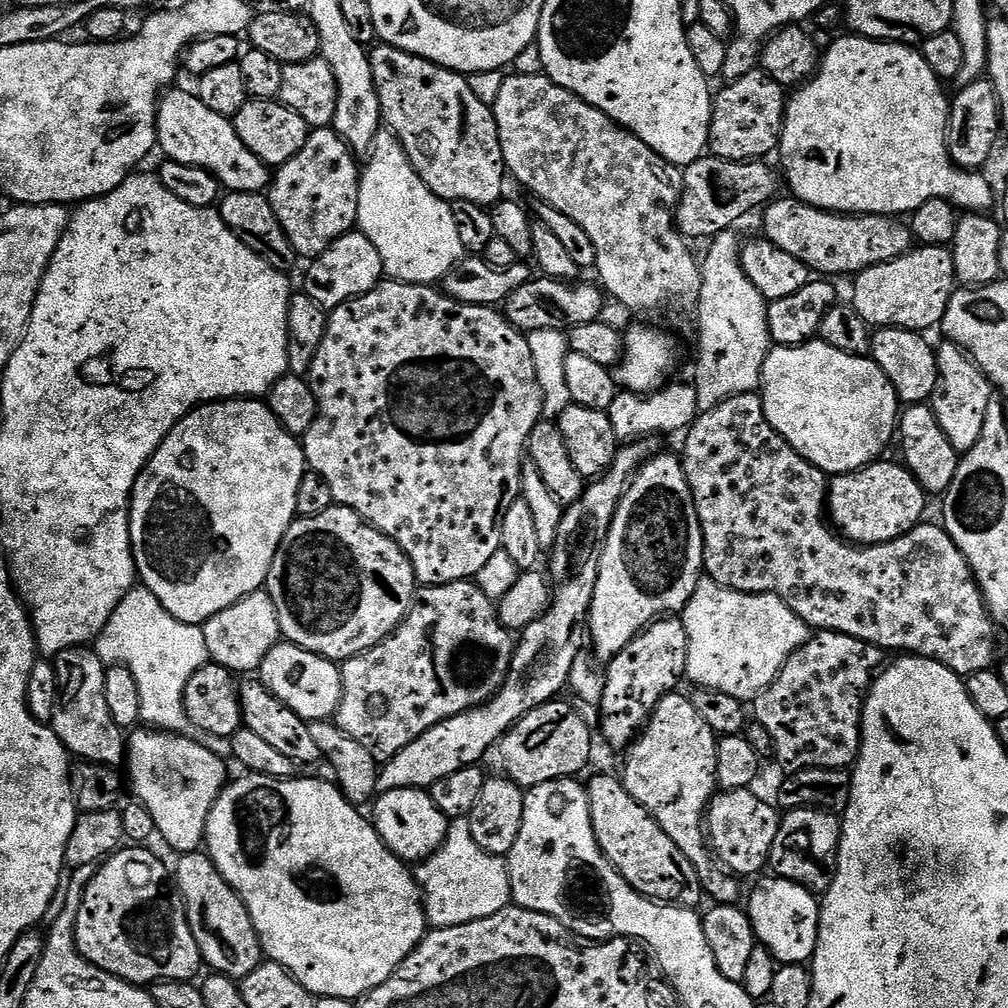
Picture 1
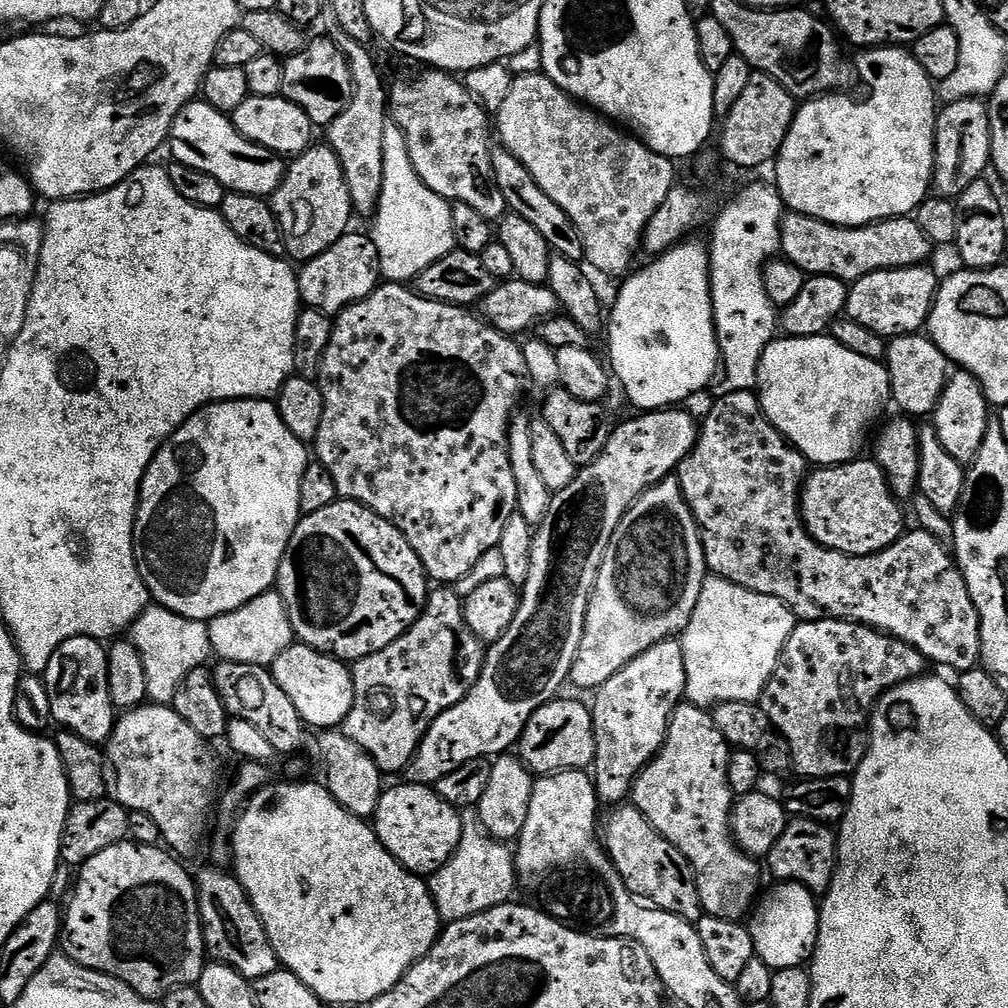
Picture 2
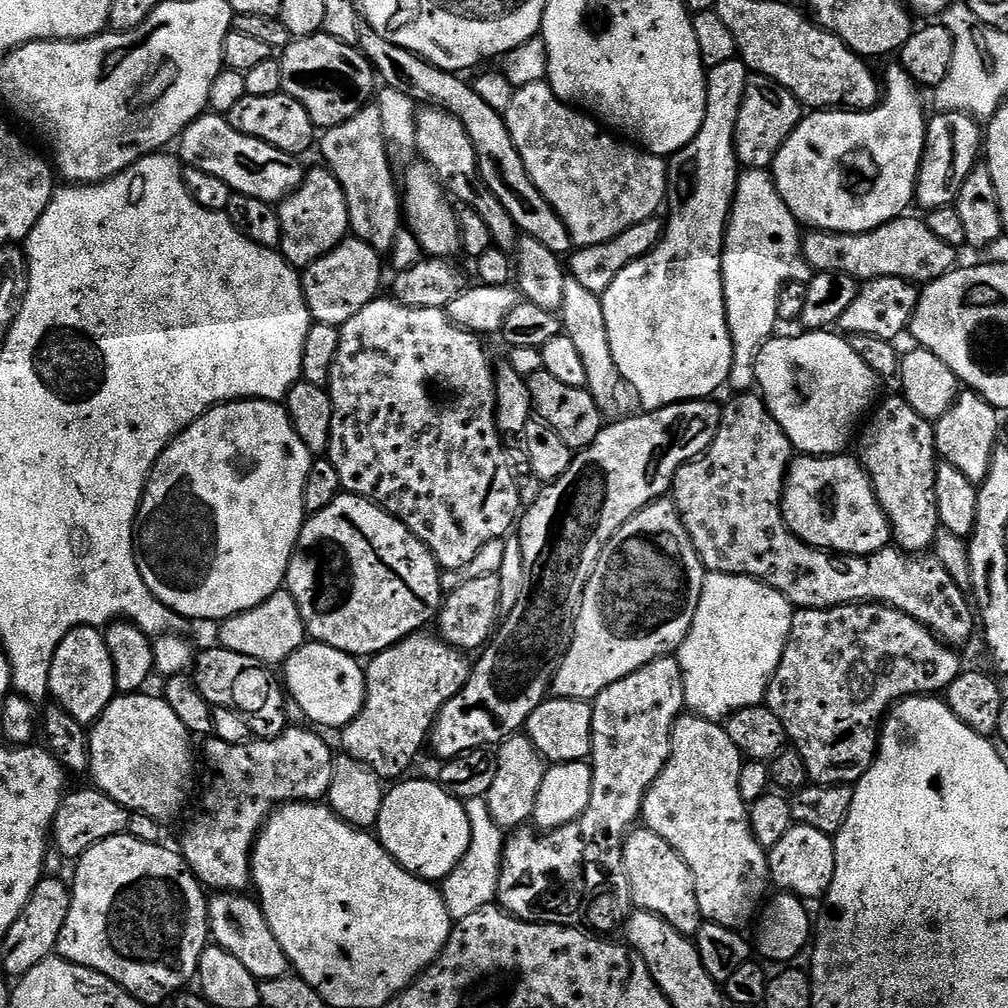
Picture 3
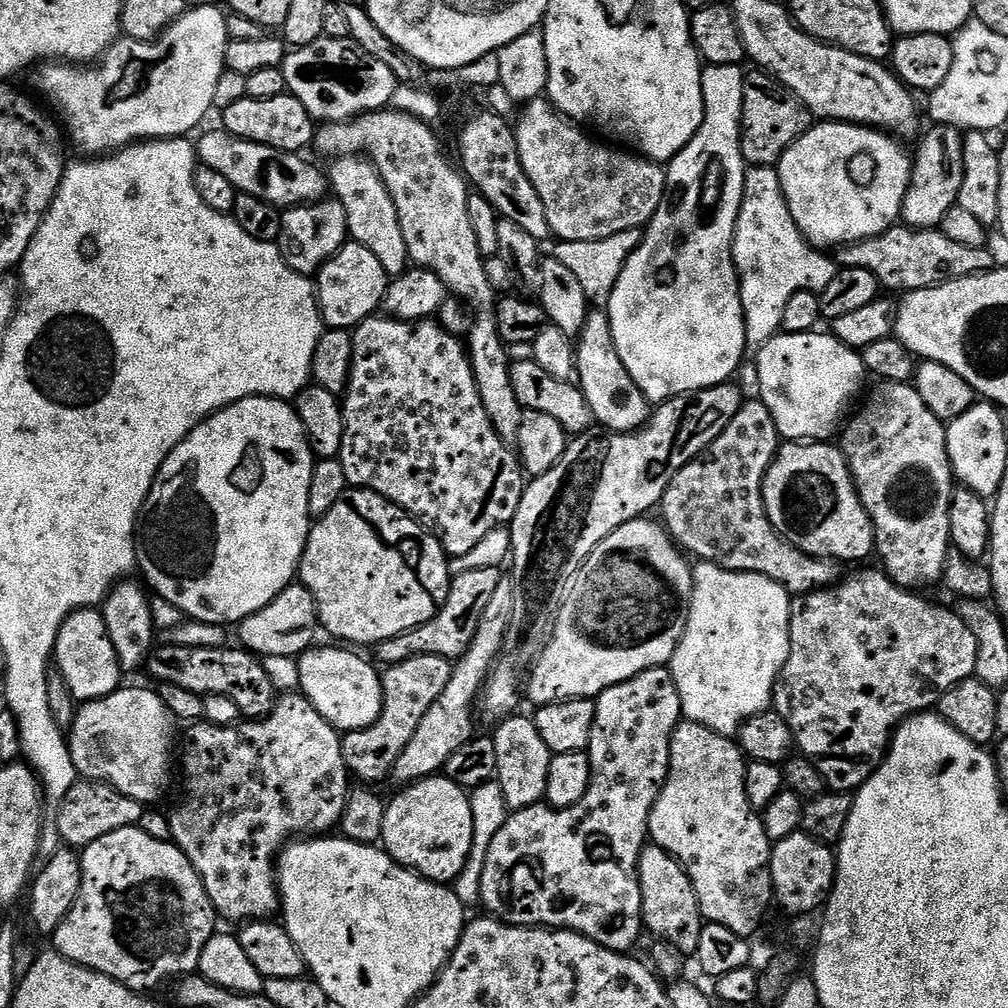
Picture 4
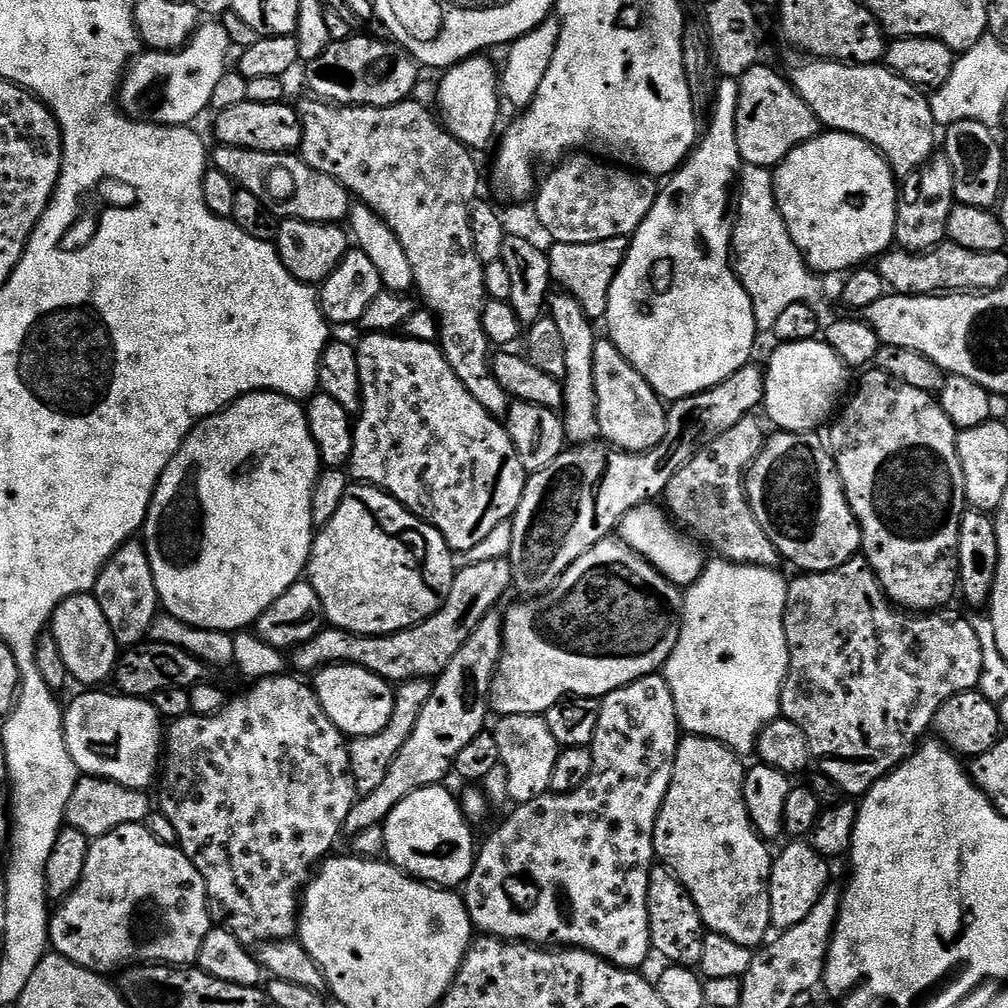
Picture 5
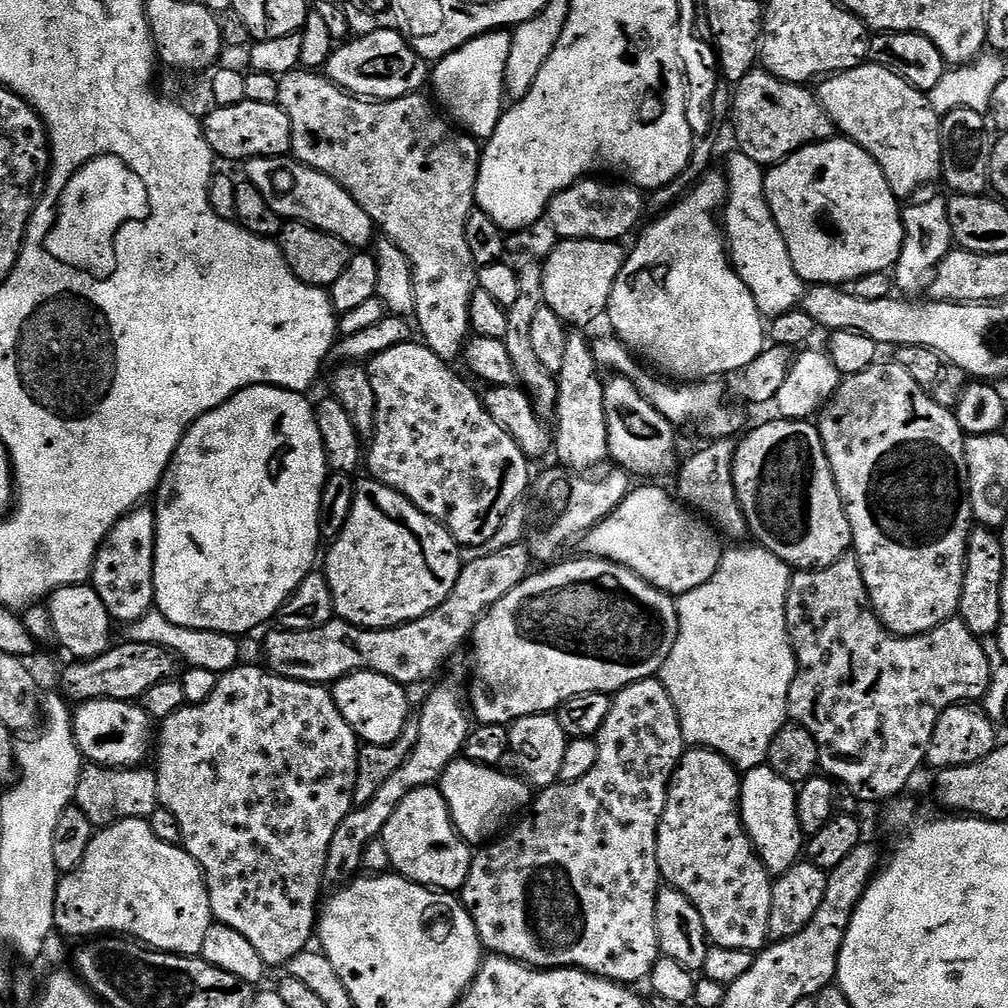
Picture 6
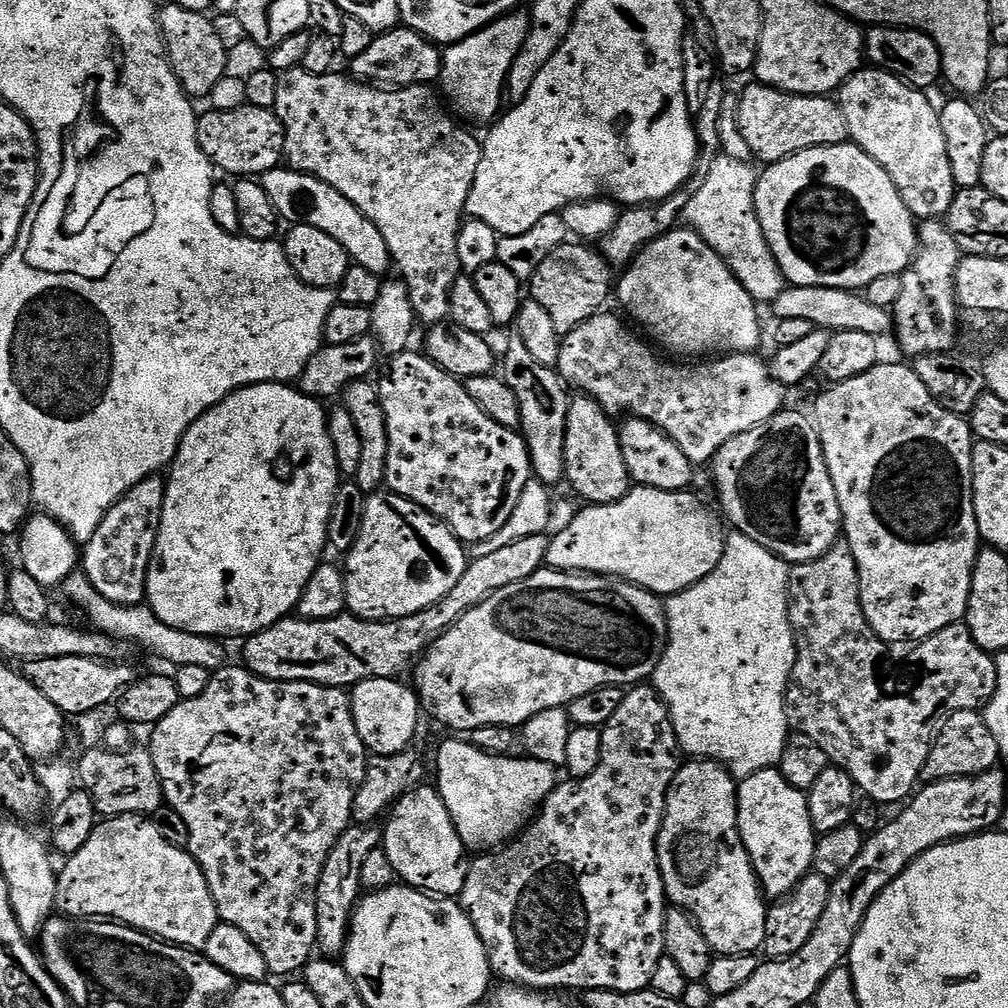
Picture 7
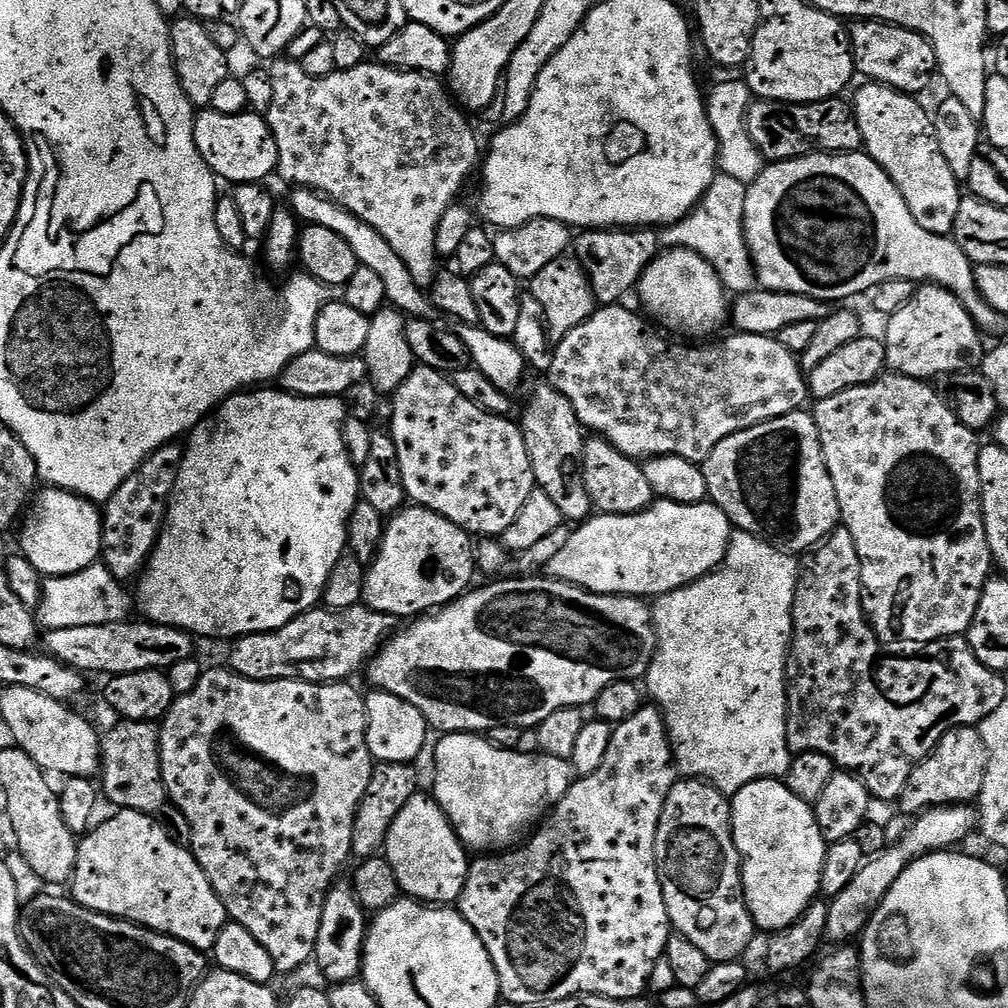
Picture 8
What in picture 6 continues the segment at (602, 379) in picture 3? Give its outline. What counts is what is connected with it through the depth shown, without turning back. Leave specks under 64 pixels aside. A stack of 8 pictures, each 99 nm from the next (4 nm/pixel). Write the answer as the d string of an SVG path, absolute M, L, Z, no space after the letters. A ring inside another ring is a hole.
M613 375L604 386L606 402L606 430L608 431L608 455L617 468L636 476L660 476L677 467L677 429L630 382L625 376Z

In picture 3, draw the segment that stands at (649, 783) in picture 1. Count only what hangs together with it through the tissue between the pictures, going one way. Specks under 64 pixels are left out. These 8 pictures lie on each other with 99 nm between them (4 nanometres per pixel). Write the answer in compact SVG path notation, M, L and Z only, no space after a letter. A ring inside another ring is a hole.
M682 714L672 727L670 758L662 774L658 774L650 786L642 809L643 827L654 830L658 838L670 842L682 862L686 862L694 878L701 917L709 924L737 930L744 930L748 923L751 925L757 919L770 889L768 854L758 838L754 838L752 824L748 821L750 808L738 790L741 763L738 746L730 742L730 734L723 723L695 714Z

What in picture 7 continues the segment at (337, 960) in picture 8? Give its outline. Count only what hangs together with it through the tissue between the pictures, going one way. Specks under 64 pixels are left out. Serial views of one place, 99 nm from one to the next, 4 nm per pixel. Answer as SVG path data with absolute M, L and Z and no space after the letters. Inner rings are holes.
M350 826L334 842L334 850L322 866L322 878L318 878L316 909L318 910L318 934L316 952L324 958L340 958L348 944L352 926L352 912L362 899L362 862L370 850L381 847L382 832L376 826Z

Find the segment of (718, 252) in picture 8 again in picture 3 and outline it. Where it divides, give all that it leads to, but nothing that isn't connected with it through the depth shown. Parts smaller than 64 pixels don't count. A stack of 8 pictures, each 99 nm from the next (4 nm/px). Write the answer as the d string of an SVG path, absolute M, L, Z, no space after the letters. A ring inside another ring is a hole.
M762 168L741 171L740 179L736 181L736 197L732 203L732 213L728 215L728 233L724 236L724 252L720 257L728 329L732 335L732 369L728 375L728 384L733 388L731 390L733 393L744 394L756 383L756 359L760 353L760 347L766 341L773 339L777 331L776 324L778 325L780 320L778 306L784 288L793 282L807 282L814 275L802 247L802 225L794 218L790 206L782 202L782 194L778 194L776 179L772 177L771 171Z

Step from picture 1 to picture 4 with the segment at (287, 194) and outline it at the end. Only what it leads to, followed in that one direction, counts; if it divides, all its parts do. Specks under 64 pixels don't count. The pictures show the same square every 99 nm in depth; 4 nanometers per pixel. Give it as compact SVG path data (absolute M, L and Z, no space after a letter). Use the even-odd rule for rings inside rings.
M325 198L314 204L301 203L282 215L282 234L278 241L280 253L285 262L303 276L315 277L349 240L346 210L335 198Z

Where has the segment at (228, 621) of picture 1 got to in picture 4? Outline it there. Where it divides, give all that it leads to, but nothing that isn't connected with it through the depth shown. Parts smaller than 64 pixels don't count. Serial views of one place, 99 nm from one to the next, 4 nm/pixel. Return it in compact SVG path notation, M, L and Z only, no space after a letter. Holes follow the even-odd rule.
M293 582L282 590L262 610L250 614L238 625L239 643L249 652L261 658L268 656L293 656L299 658L317 643L316 632L320 628L320 615L316 612L314 594L305 584Z

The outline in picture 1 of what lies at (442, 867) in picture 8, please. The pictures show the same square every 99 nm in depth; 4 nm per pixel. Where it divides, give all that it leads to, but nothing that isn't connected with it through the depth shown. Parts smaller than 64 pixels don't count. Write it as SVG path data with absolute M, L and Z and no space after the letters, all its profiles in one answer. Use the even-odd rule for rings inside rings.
M423 788L390 790L375 797L376 809L370 812L370 819L376 826L376 833L387 848L405 862L419 862L434 854L448 837L448 817L434 806L431 791Z

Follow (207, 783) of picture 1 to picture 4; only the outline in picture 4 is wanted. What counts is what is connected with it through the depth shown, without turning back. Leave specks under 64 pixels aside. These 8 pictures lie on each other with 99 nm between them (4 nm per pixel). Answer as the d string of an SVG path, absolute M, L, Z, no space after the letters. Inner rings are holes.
M121 686L101 700L81 703L67 735L68 749L77 773L86 780L101 780L143 804L160 799L172 776L172 744L176 721L155 689Z

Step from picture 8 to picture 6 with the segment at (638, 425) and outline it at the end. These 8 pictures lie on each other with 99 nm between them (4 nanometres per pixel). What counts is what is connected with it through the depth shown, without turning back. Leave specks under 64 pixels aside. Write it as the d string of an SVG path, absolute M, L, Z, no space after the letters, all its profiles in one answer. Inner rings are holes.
M607 335L601 340L593 339L591 341L592 353L597 365L604 370L609 368L609 373L625 376L627 380L634 382L634 386L643 394L646 402L650 402L650 406L654 406L654 410L658 410L658 414L662 414L662 418L666 418L673 426L704 424L704 432L712 440L722 440L737 435L735 433L736 416L728 409L728 404L724 401L724 388L720 385L723 383L719 379L699 382L669 382L664 378L655 380L651 376L653 373L637 359L632 349L627 348L623 342L616 339L615 335Z

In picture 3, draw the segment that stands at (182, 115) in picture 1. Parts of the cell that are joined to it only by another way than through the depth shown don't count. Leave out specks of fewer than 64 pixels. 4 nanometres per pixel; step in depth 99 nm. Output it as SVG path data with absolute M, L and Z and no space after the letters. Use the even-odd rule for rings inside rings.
M205 114L198 117L178 138L179 144L179 159L187 167L206 170L206 174L214 174L214 178L222 178L222 182L226 182L226 186L230 186L233 193L258 198L267 204L276 204L284 200L304 182L306 168L305 165L300 165L301 161L297 157L286 154L258 138L250 138L246 134L234 130L234 126L220 114Z

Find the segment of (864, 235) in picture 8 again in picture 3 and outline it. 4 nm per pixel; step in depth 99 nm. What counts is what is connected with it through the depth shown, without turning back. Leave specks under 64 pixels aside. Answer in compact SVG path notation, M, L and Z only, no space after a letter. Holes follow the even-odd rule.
M892 62L882 80L886 85L886 98L875 108L866 112L813 111L801 119L790 138L786 138L782 150L778 150L770 171L776 179L778 194L782 194L782 202L790 206L801 225L821 232L869 232L905 215L911 209L908 207L913 207L920 159L924 153L924 104L920 101L918 85L899 63Z

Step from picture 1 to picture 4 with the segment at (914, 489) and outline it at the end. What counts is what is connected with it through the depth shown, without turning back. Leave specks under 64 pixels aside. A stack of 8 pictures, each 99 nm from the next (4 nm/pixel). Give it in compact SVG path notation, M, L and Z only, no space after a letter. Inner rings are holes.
M784 442L766 470L762 498L768 521L786 542L819 560L864 560L873 555L876 530L856 493L848 459L832 442Z

